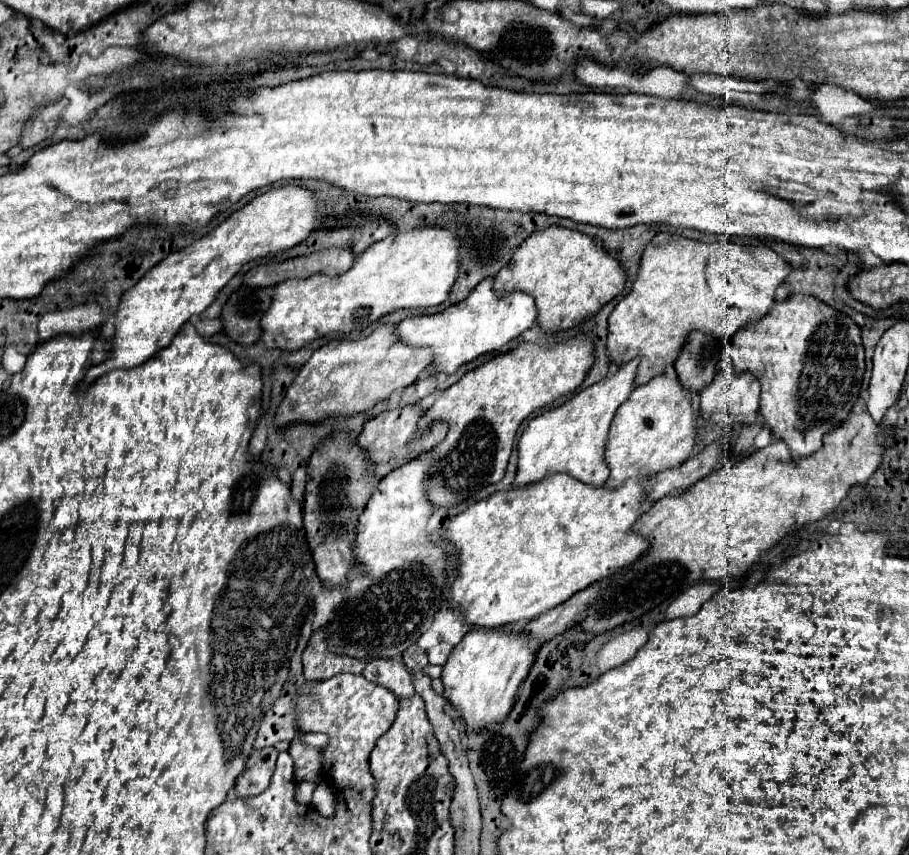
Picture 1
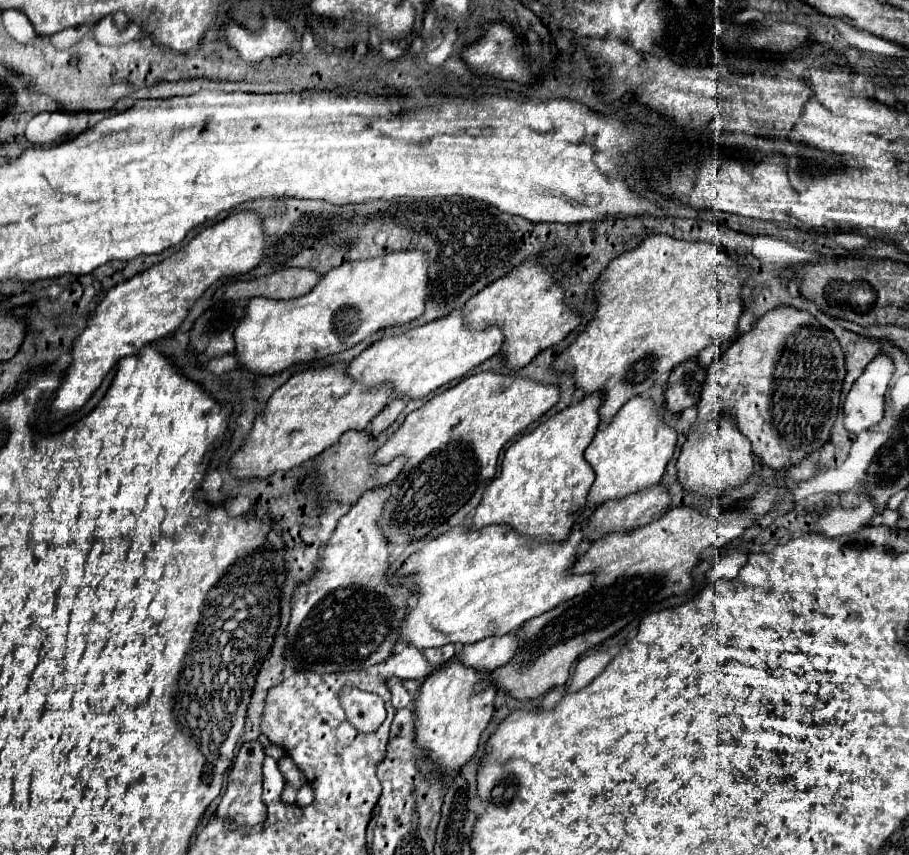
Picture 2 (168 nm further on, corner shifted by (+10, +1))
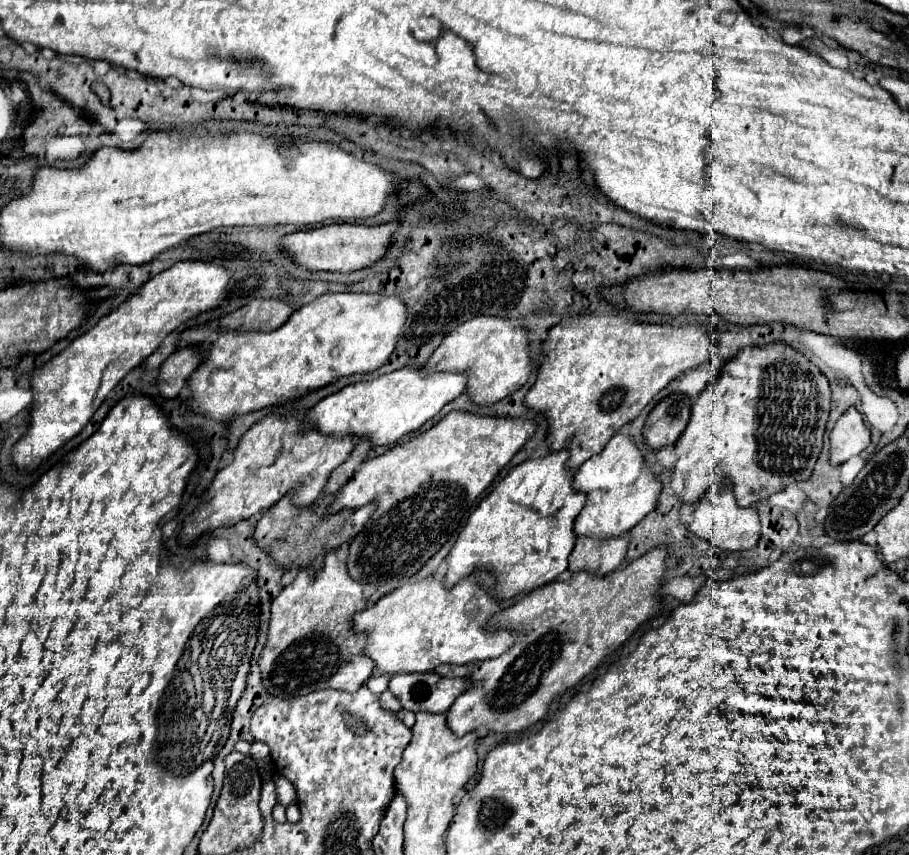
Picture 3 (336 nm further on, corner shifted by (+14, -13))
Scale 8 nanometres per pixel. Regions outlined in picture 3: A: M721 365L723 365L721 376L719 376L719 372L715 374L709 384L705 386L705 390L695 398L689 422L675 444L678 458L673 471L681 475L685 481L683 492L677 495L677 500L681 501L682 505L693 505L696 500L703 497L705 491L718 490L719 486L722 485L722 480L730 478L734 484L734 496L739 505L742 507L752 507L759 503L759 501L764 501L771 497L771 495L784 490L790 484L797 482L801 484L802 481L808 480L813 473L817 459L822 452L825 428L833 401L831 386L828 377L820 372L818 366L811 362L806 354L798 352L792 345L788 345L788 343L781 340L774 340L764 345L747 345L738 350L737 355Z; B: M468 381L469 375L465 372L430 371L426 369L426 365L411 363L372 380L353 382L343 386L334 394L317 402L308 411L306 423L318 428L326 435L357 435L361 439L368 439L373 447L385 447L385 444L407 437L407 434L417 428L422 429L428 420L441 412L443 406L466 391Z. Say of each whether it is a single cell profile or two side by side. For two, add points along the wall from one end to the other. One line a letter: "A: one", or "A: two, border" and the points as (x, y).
A: one
B: one

